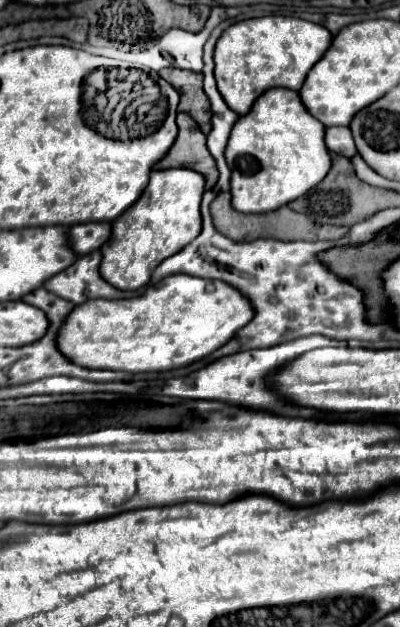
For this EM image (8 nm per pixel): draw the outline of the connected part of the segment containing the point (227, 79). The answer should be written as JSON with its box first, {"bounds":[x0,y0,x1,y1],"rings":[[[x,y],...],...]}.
{"bounds":[215,16,333,116],"rings":[[[263,16],[263,18],[251,18],[237,22],[229,26],[221,38],[217,40],[215,46],[215,80],[221,96],[225,96],[225,102],[233,112],[239,116],[245,116],[253,102],[267,90],[271,88],[289,88],[289,90],[299,90],[301,84],[305,82],[307,72],[321,60],[321,56],[327,52],[333,36],[325,26],[299,20],[299,18],[285,18],[285,16]]]}

